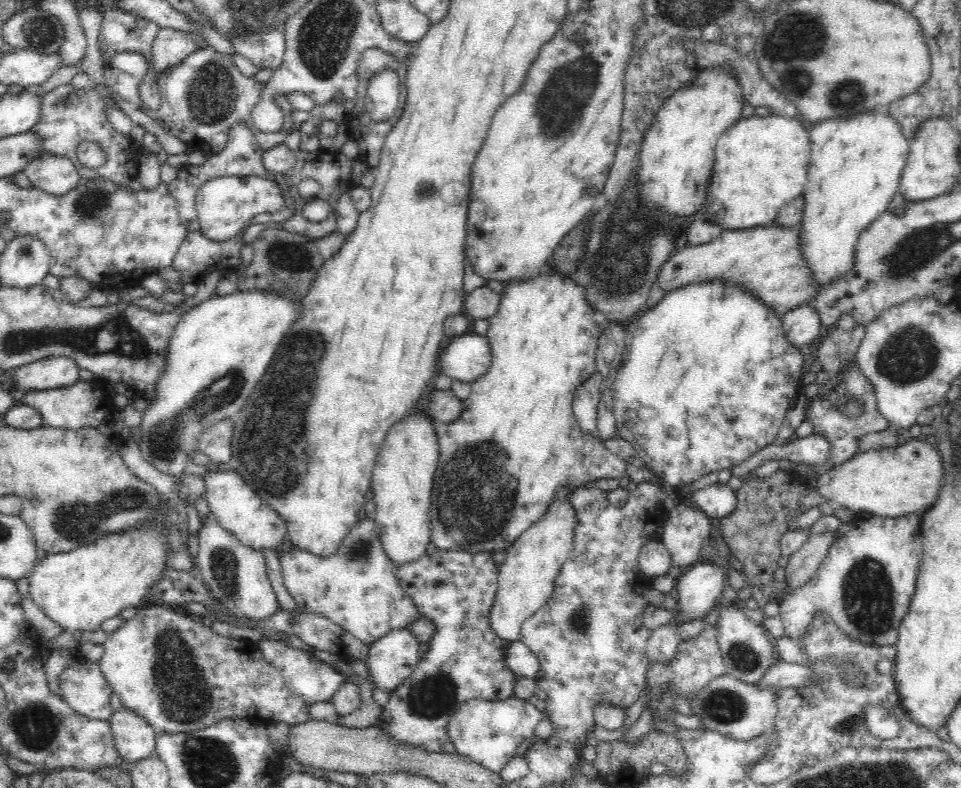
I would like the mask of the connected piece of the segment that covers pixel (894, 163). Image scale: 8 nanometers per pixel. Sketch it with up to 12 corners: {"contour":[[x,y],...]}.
{"contour":[[886,108],[812,124],[800,226],[817,284],[854,264],[909,139]]}

